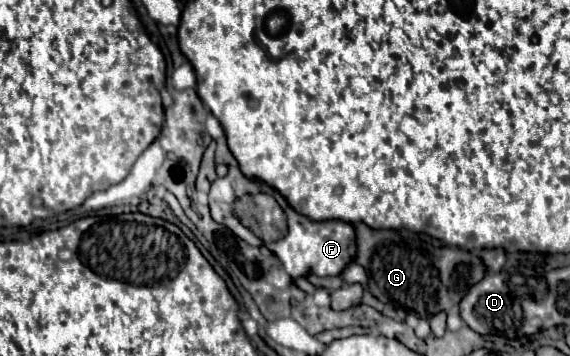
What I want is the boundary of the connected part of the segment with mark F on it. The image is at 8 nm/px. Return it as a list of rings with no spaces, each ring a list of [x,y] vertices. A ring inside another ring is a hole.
[[[277,192],[277,202],[283,206],[287,218],[289,218],[289,234],[275,242],[271,252],[281,260],[285,272],[291,278],[307,276],[307,274],[319,274],[319,276],[337,276],[341,270],[355,260],[355,228],[349,222],[341,220],[325,220],[325,222],[313,222],[307,216],[295,212],[285,198]]]

